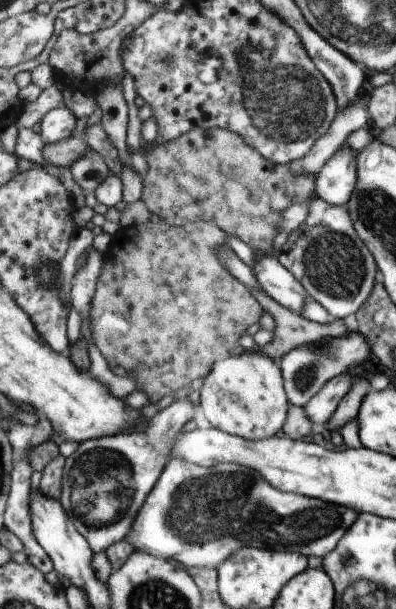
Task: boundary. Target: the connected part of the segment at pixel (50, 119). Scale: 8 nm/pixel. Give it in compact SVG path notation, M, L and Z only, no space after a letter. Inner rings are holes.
M64 105L48 112L40 124L45 145L60 143L71 138L72 132L76 130L76 121L76 116Z

